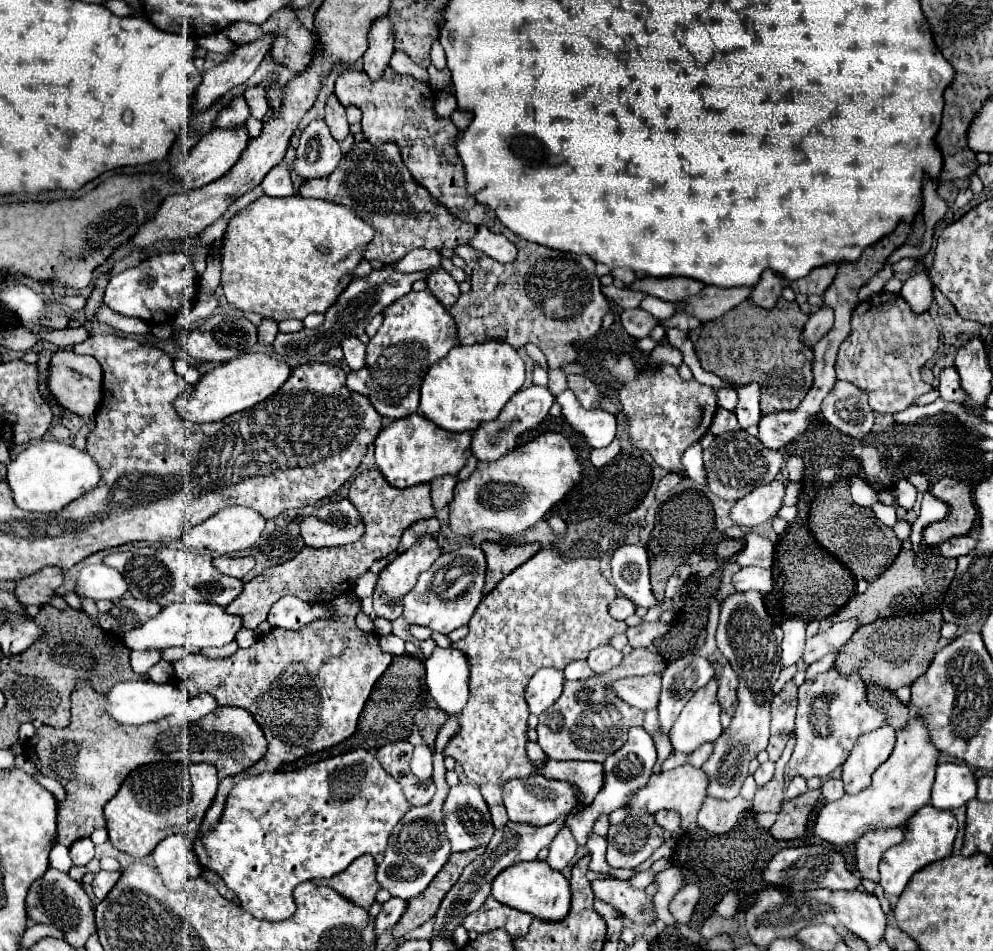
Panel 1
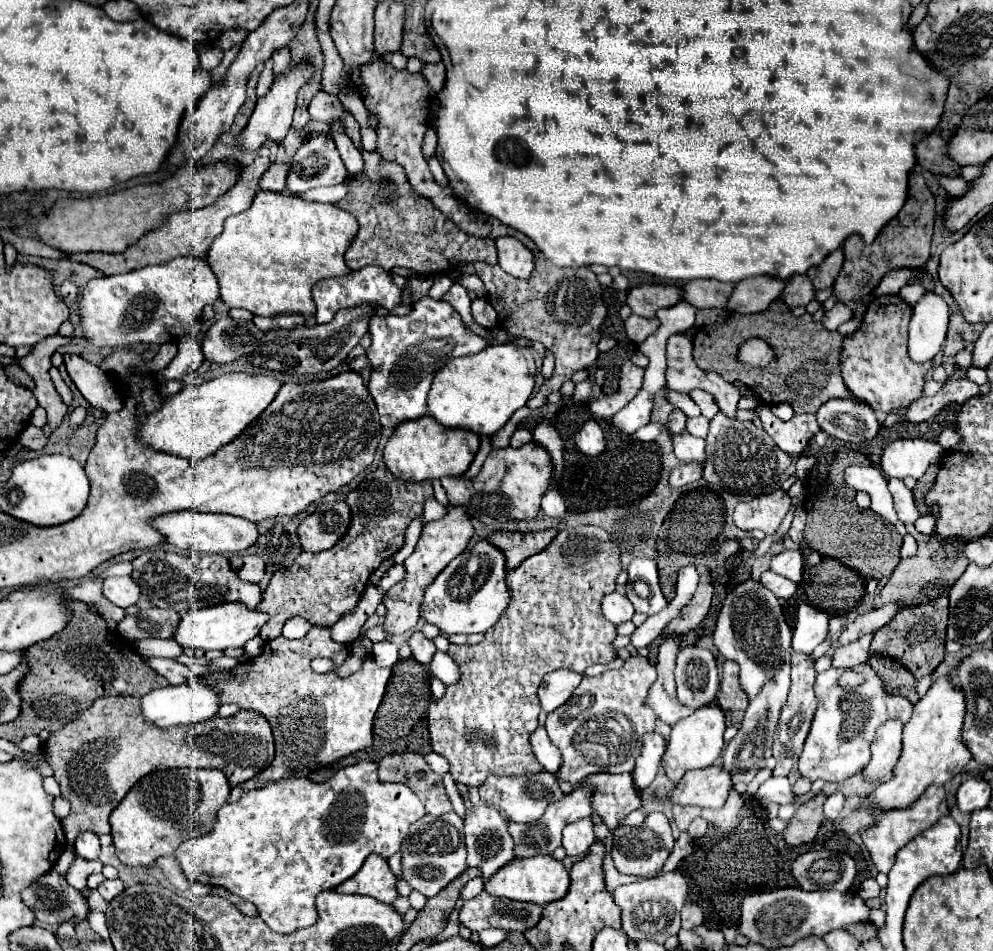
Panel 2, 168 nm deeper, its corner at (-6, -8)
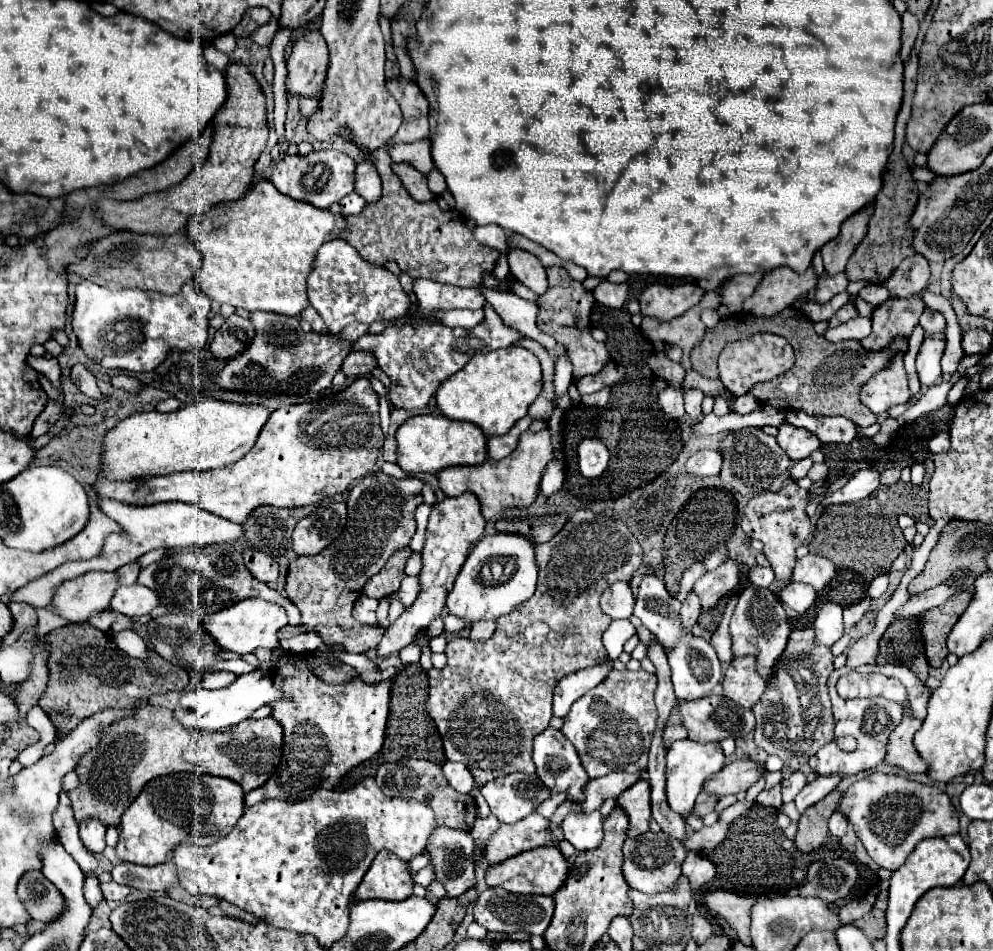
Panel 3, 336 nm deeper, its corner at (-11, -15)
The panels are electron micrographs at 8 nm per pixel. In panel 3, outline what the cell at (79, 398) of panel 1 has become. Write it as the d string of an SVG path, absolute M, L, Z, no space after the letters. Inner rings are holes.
M80 363L74 365L72 373L70 373L70 379L84 395L94 397L94 399L102 399L102 393L100 393L100 389L96 385L96 377L84 365L80 365Z

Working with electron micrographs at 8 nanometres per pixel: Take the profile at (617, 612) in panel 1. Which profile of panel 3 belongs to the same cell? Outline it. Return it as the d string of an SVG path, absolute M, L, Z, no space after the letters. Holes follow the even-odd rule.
M628 581L612 583L600 597L602 611L612 619L628 619L634 611L634 593Z

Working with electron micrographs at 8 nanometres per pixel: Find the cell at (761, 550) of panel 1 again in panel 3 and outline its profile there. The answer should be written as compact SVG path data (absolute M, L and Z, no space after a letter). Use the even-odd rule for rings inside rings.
M808 553L804 559L796 561L796 569L794 569L792 579L808 583L816 591L822 591L836 577L836 573L838 573L838 567L830 559Z

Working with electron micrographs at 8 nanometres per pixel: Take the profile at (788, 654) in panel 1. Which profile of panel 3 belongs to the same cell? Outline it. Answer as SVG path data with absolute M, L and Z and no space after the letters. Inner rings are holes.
M824 603L818 609L814 629L816 629L816 643L818 645L826 645L826 647L834 645L844 633L842 607L836 603Z

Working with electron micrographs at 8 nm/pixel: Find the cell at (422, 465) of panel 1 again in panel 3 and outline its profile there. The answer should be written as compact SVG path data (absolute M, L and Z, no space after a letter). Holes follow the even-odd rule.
M416 415L396 431L398 467L408 473L438 473L452 465L480 465L488 459L488 437L474 423L458 423L444 415Z

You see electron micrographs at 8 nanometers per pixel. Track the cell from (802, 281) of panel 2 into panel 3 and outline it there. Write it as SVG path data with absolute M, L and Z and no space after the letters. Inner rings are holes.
M838 273L838 275L820 275L818 285L816 285L816 301L824 303L828 299L832 299L836 293L844 293L848 287L848 279L846 273Z

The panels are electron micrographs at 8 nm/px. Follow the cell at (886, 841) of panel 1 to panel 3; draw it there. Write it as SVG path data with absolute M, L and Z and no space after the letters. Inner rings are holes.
M874 771L858 779L842 795L838 813L850 821L872 861L888 871L902 867L918 841L958 833L958 813L946 791L902 775Z

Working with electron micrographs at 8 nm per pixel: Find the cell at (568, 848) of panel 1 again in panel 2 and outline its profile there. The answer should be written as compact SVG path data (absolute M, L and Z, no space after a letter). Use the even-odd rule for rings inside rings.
M591 818L577 820L563 830L563 848L567 856L583 856L587 854L589 846L595 842L593 836L593 822Z

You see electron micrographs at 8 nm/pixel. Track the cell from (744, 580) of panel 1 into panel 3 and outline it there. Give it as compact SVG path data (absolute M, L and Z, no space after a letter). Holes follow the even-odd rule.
M790 583L780 591L780 601L788 607L792 607L798 615L804 615L818 599L818 593L814 591L814 587L806 585L806 583Z

